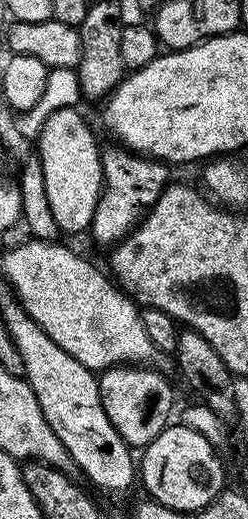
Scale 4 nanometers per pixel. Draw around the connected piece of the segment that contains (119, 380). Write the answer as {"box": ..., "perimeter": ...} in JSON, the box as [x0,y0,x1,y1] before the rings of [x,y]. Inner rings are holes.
{"box":[99,364,175,448],"perimeter":[[[122,364],[99,374],[103,412],[107,412],[107,420],[111,420],[115,432],[123,436],[130,448],[149,446],[170,425],[175,414],[172,384],[159,371],[149,369],[153,368],[145,364]]]}

